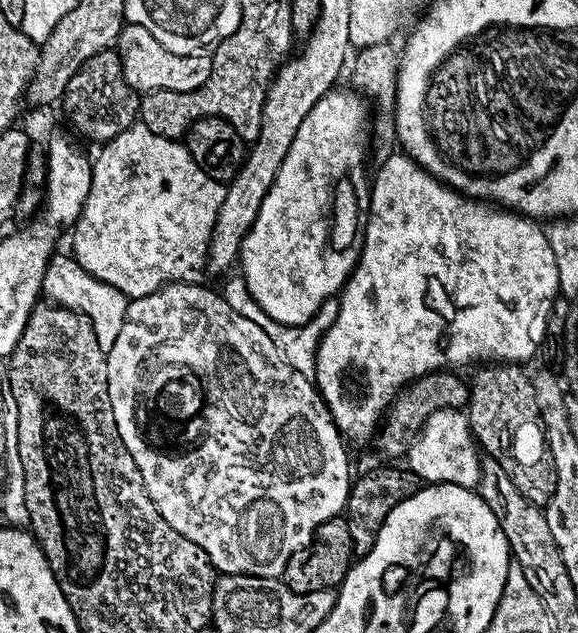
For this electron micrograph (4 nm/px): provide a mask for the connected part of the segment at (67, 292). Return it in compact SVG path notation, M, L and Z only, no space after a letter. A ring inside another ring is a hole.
M56 253L50 258L50 264L44 273L42 289L49 302L86 315L88 321L92 321L92 325L96 329L96 337L100 341L103 351L108 352L112 349L112 345L116 341L116 333L120 333L120 325L126 316L128 300L124 293L120 293L104 281L93 279L74 258L69 254L62 255L62 253Z

